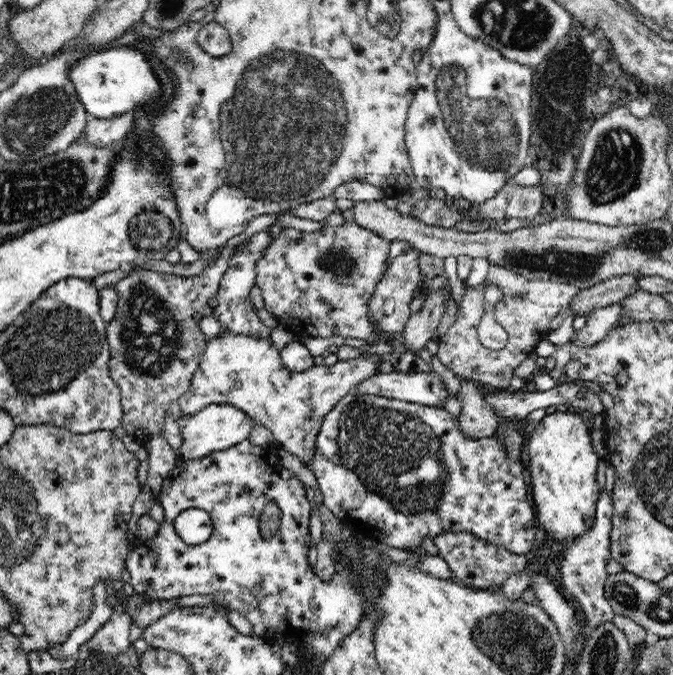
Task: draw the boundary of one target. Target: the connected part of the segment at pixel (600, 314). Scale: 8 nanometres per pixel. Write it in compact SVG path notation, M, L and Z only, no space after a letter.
M619 303L603 306L603 308L592 312L586 316L586 325L581 330L571 331L570 341L573 348L592 346L592 344L600 342L622 316L624 316L624 311L622 311L622 306Z

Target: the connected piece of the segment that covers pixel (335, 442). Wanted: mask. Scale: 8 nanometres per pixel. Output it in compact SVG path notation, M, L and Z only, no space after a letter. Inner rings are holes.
M350 393L343 396L335 407L328 412L321 424L316 437L316 454L312 457L309 470L314 473L316 484L323 494L323 503L337 516L346 528L354 534L366 539L379 540L396 548L396 550L408 550L408 548L422 548L424 538L434 538L444 532L469 532L481 538L485 542L505 548L512 554L525 555L535 549L540 542L540 528L535 517L530 490L524 481L524 468L521 460L512 460L507 454L504 439L500 441L496 435L492 437L466 437L460 431L460 425L456 417L446 411L442 406L412 404L408 401L389 399L376 395L364 395L364 393Z

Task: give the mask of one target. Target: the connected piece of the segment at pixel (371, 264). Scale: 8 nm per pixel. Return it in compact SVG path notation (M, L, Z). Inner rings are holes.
M354 221L342 225L326 227L318 232L302 232L297 228L286 228L276 240L266 248L263 257L256 263L255 284L260 288L264 307L274 315L277 324L294 332L298 337L330 338L367 338L374 334L372 320L367 316L372 287L387 271L390 242Z

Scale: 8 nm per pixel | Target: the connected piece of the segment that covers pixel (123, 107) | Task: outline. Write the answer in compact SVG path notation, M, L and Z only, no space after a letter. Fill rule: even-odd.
M132 44L86 55L70 68L68 78L88 114L98 119L111 119L136 108L154 104L162 96L162 88L148 61L145 45Z

